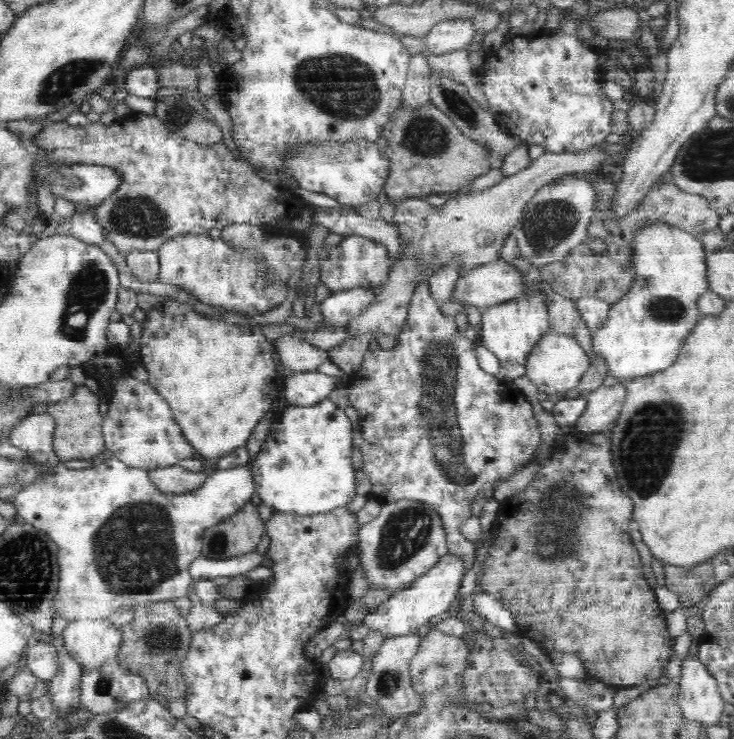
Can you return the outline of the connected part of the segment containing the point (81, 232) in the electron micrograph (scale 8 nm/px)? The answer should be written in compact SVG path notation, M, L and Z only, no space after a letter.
M89 208L88 212L82 214L76 212L72 217L66 218L66 221L53 231L72 235L87 242L88 245L99 246L107 240L107 236L95 216L96 208Z

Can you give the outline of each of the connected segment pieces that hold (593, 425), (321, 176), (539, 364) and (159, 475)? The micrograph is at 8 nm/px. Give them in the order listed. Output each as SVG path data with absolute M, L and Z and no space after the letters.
M622 384L609 387L602 385L590 391L586 395L588 400L586 411L578 420L579 432L590 434L611 427L622 412L626 395L626 387Z
M314 140L306 142L306 146L300 146L294 158L288 160L288 166L298 182L301 190L323 192L335 198L344 208L363 206L376 200L384 188L389 174L390 152L381 152L378 144L369 140L360 142L328 142Z
M550 330L536 343L526 362L526 375L539 391L547 394L563 395L580 384L588 370L591 358L586 349L572 335L558 334Z
M180 465L168 466L165 468L156 468L148 472L152 483L164 493L181 493L182 491L197 489L206 482L208 475L214 474L212 468L203 468L198 473L192 473L185 470Z

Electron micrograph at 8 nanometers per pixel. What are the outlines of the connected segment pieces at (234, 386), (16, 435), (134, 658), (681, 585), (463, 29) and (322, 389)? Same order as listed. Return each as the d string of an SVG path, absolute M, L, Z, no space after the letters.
M158 298L156 304L146 312L146 319L142 324L143 330L141 335L141 349L139 350L139 361L148 371L148 384L152 386L155 391L160 394L164 402L168 403L172 410L174 421L182 430L181 434L184 439L190 443L192 449L205 458L222 457L230 452L236 451L238 447L247 444L250 436L254 431L256 424L260 422L262 416L272 408L272 402L275 402L274 390L271 389L270 384L276 378L276 364L274 362L274 348L272 341L269 341L262 331L260 326L254 324L238 324L228 323L228 321L220 321L217 319L210 319L206 317L202 310L186 303L178 303L170 298Z
M32 414L11 430L8 444L24 450L38 463L58 465L62 462L54 452L55 421L50 414Z
M173 600L147 603L146 605L134 605L133 619L124 626L121 626L121 645L117 654L117 661L121 668L128 673L140 675L148 684L150 696L162 696L166 700L172 701L175 698L184 698L186 686L182 676L181 665L184 656L190 650L192 640L192 630L188 629L186 618L180 615L180 611L174 605Z
M710 561L702 562L695 569L664 566L666 588L675 592L688 606L697 605L718 585Z
M456 18L437 22L423 40L428 50L438 56L470 45L475 34L472 18Z
M318 371L295 372L285 377L283 392L290 406L313 406L328 399L330 392L343 384L341 375L332 377Z

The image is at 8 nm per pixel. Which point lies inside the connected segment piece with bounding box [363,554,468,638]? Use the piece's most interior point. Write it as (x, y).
(404, 612)

